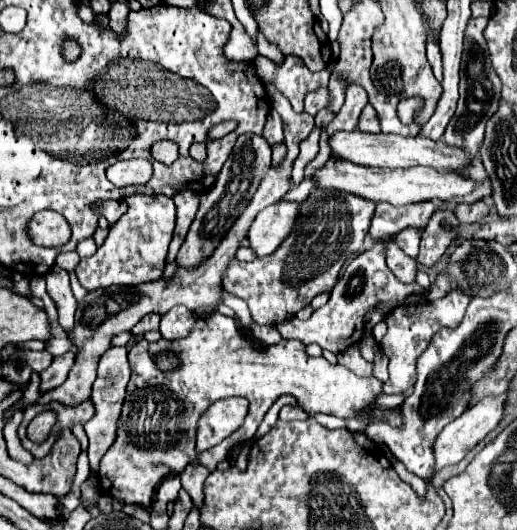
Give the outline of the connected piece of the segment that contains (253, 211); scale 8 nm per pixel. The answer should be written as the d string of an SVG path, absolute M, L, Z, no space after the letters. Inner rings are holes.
M267 86L267 92L273 100L273 110L279 112L279 116L285 120L285 146L287 146L287 154L283 158L283 162L279 166L271 166L269 172L265 174L265 178L261 180L253 200L249 202L249 206L243 210L243 214L237 218L237 222L229 228L229 232L225 234L225 238L221 240L221 244L213 250L213 254L209 258L205 258L199 266L195 268L181 268L177 270L171 278L161 278L161 280L153 280L153 282L143 282L139 286L109 286L109 288L101 288L101 290L93 290L85 296L83 302L79 302L77 306L77 322L75 322L75 330L69 336L75 346L79 348L79 354L75 358L75 366L69 372L69 378L63 382L63 386L59 386L57 390L51 390L49 394L43 394L37 404L49 404L49 402L61 402L65 406L77 406L85 400L91 398L91 386L95 382L95 370L97 370L97 362L99 358L105 354L105 350L109 348L111 338L117 332L123 330L131 330L143 316L155 312L155 314L167 314L173 306L183 304L187 306L191 312L203 312L203 310L213 310L221 304L221 270L225 270L225 266L229 264L229 260L233 260L239 242L245 238L245 230L249 230L253 218L267 206L275 204L277 200L281 200L289 186L291 186L291 168L293 168L293 160L299 154L299 144L303 138L309 136L309 132L313 130L315 122L313 116L309 116L307 112L293 112L289 100L275 88L275 86Z

